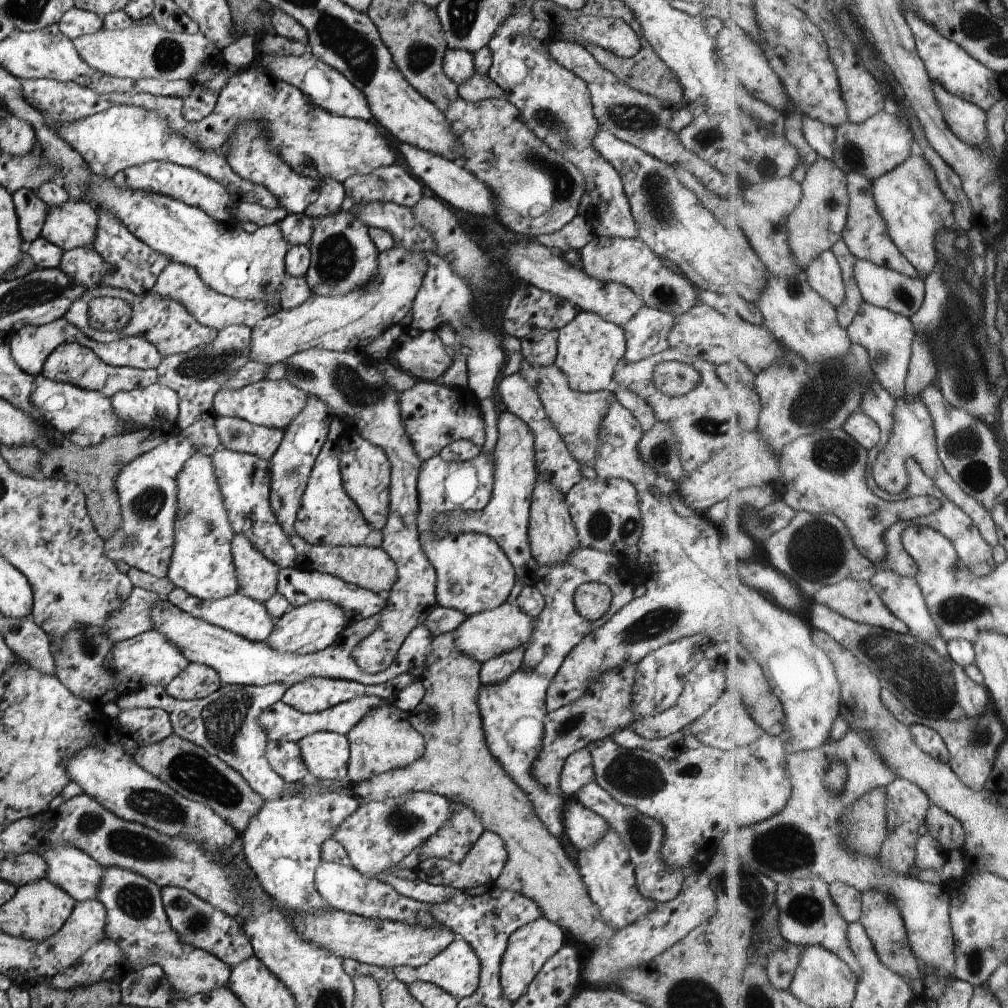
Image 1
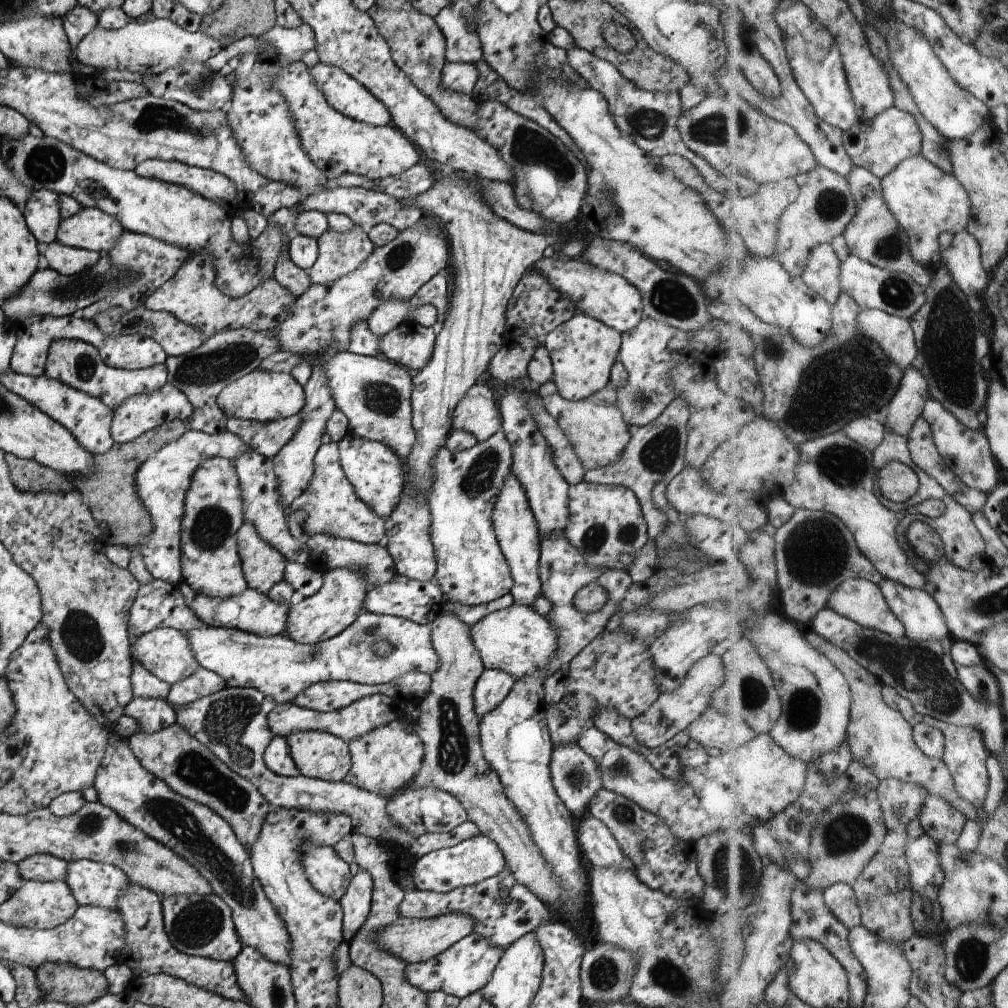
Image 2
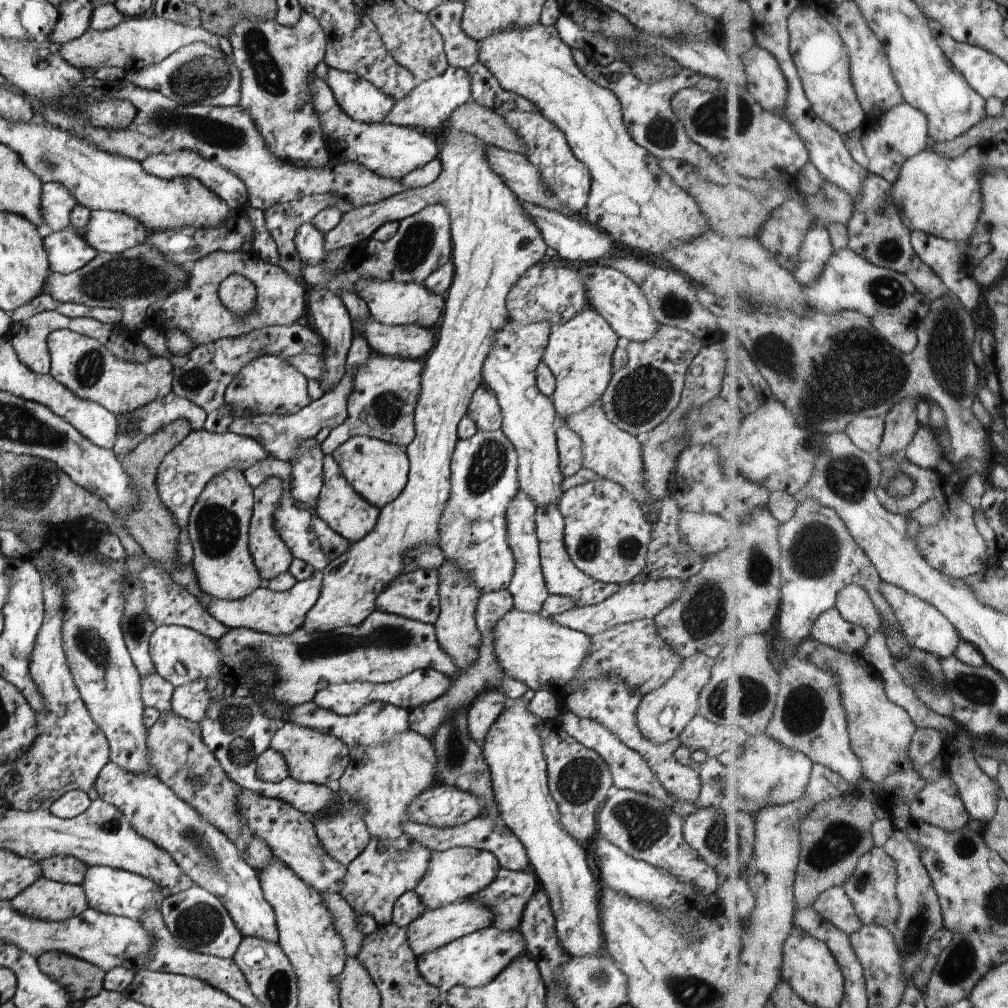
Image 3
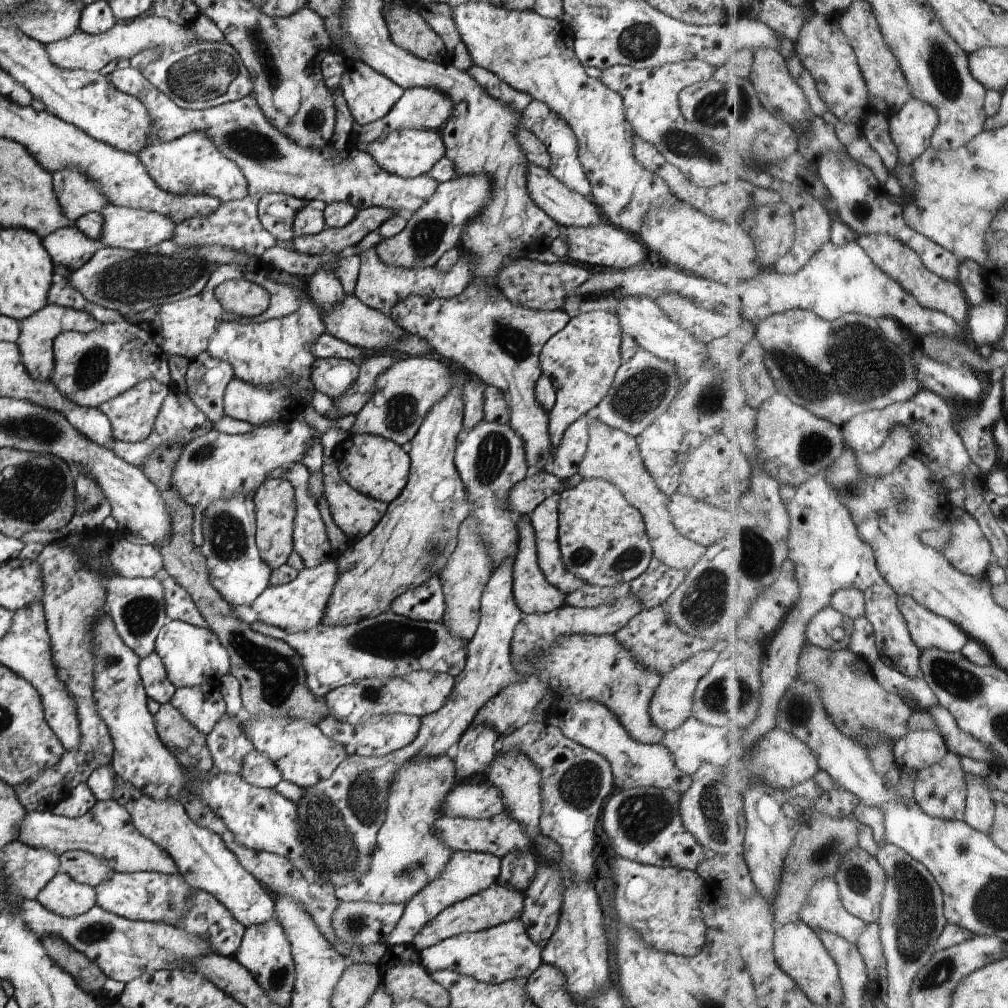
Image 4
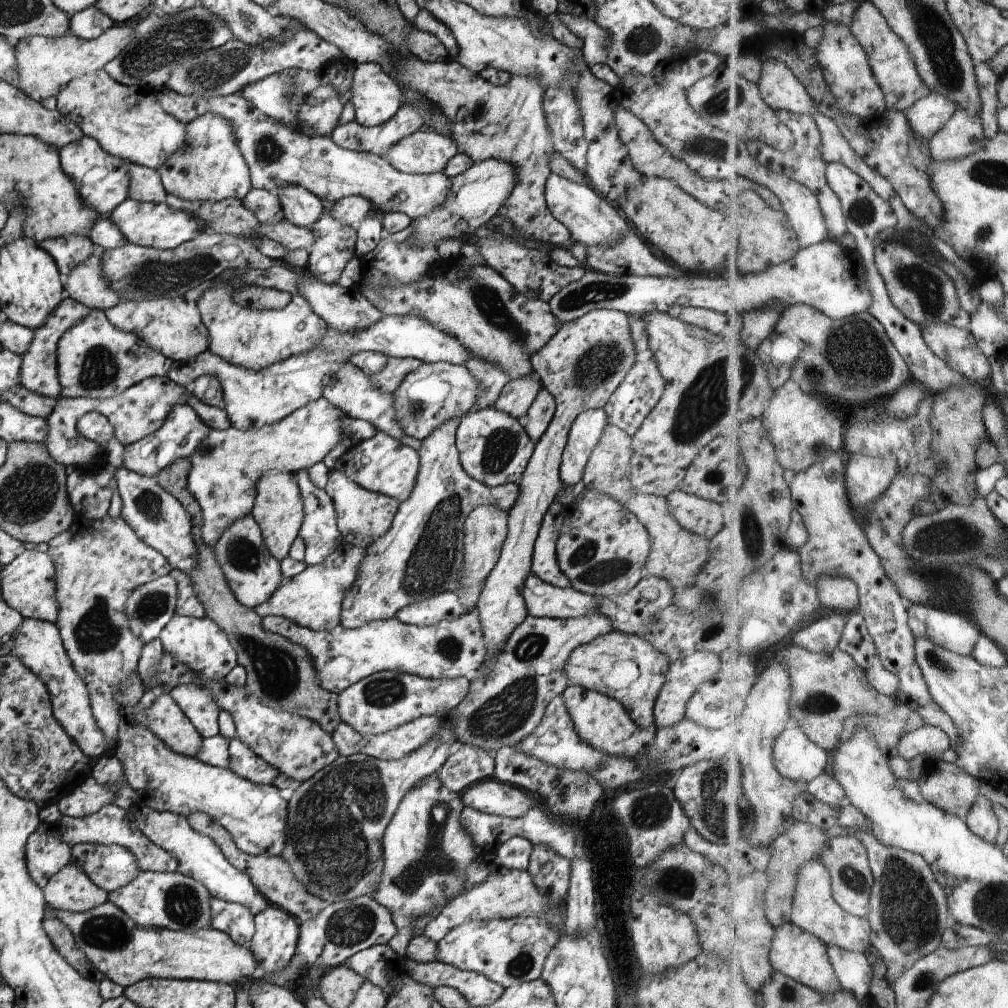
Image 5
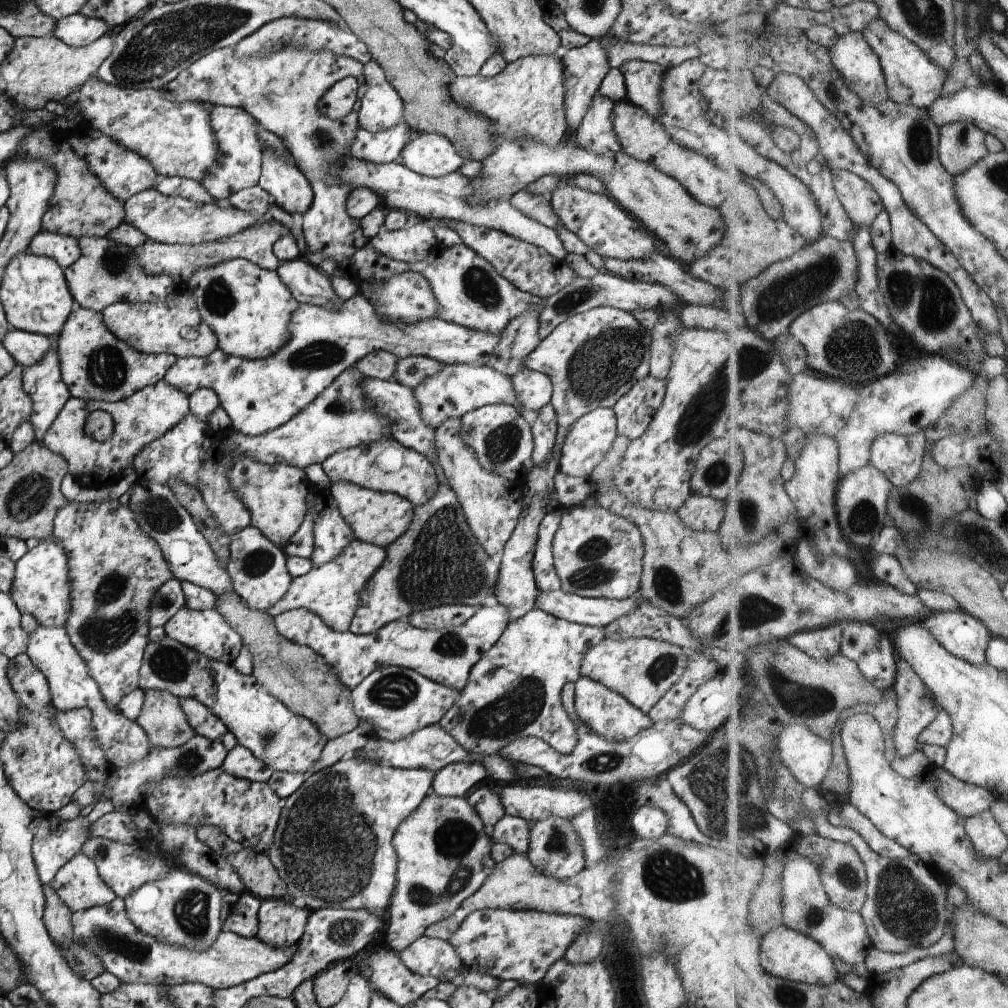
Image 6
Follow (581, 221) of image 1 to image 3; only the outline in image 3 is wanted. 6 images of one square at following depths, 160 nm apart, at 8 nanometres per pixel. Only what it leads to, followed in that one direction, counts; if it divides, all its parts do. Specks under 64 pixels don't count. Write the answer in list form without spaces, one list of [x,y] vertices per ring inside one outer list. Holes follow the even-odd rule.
[[[444,129],[440,138],[441,171],[438,178],[428,186],[404,189],[402,192],[378,201],[374,204],[362,205],[358,208],[334,193],[317,194],[300,197],[287,203],[278,203],[264,211],[268,232],[272,235],[279,254],[278,266],[286,275],[293,279],[301,276],[303,262],[295,247],[297,230],[304,223],[310,223],[317,212],[334,207],[344,215],[338,224],[329,230],[325,238],[325,250],[330,252],[342,247],[362,244],[372,233],[383,224],[390,221],[401,221],[410,215],[415,215],[430,205],[441,204],[447,208],[451,222],[452,254],[454,278],[447,290],[442,315],[435,329],[436,341],[433,349],[424,358],[421,372],[421,387],[415,402],[413,423],[415,428],[414,440],[405,448],[409,458],[408,480],[400,496],[390,504],[381,508],[376,526],[362,540],[351,545],[334,560],[331,560],[323,572],[323,581],[318,600],[308,609],[301,626],[308,634],[333,631],[334,629],[359,625],[375,609],[378,593],[398,575],[405,572],[405,552],[409,548],[422,543],[432,543],[437,546],[438,523],[450,492],[450,463],[453,450],[458,442],[457,426],[467,414],[474,391],[481,385],[483,364],[488,358],[495,343],[495,335],[509,319],[507,311],[507,296],[516,281],[537,262],[544,258],[547,248],[542,238],[541,230],[524,212],[521,201],[504,184],[497,173],[492,172],[487,161],[487,148],[483,140],[477,136]]]

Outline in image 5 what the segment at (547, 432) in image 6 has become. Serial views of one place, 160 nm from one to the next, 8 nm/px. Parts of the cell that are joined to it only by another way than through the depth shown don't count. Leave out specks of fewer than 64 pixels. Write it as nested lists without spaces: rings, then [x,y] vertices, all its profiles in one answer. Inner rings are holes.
[[[545,387],[534,398],[534,404],[528,410],[528,424],[525,427],[528,437],[538,444],[538,440],[544,436],[546,428],[550,425],[555,414],[556,402],[554,396],[547,392]]]

